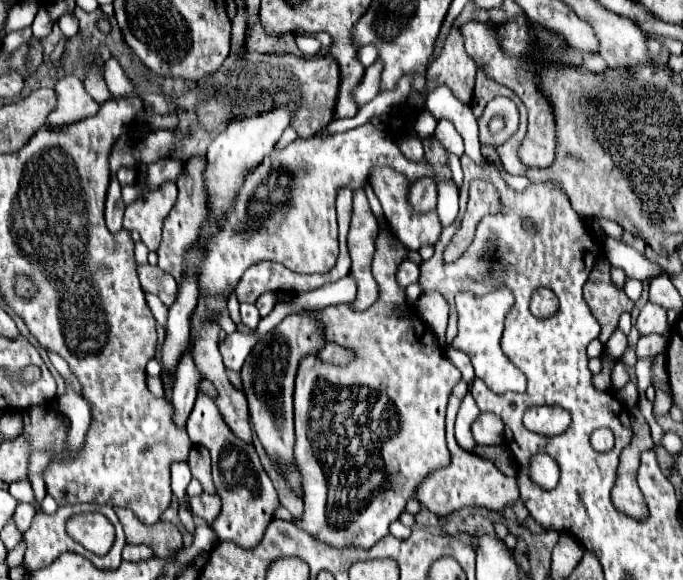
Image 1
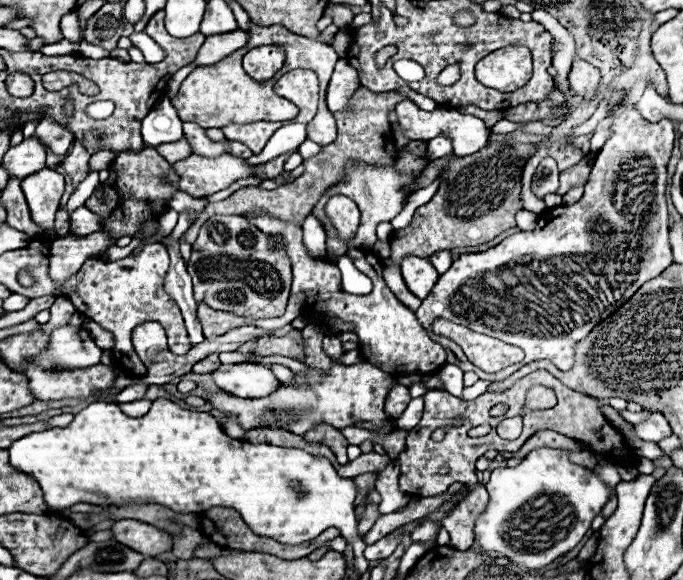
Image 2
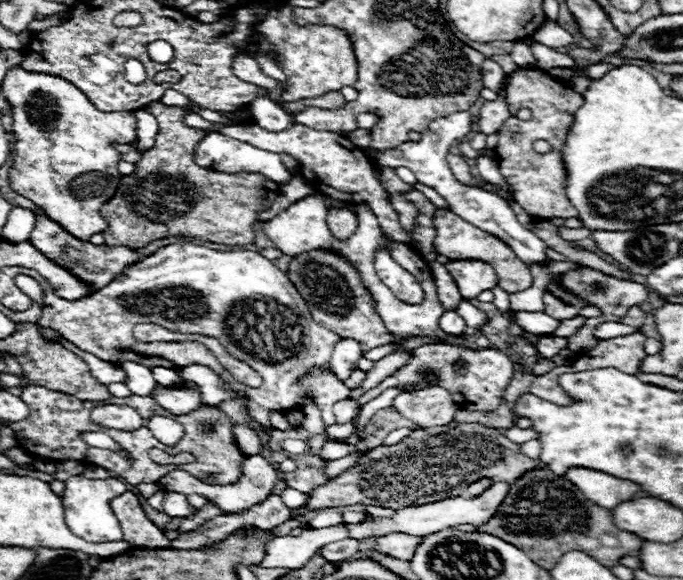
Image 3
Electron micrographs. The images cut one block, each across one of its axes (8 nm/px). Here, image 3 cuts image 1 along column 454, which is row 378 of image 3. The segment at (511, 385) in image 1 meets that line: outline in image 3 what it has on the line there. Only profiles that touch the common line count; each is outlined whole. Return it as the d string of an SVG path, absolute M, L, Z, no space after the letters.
M346 338L346 340L342 340L342 342L338 342L334 346L334 352L332 352L332 358L328 362L328 368L338 380L344 382L350 376L350 372L358 368L360 358L362 358L360 344L356 340L352 340L352 338Z

